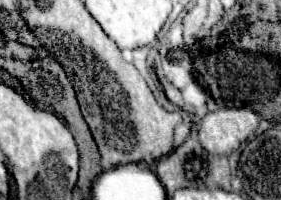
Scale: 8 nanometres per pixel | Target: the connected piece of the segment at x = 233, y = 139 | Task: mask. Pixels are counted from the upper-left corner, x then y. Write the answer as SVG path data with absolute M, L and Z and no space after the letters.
M219 108L201 120L199 144L213 156L229 156L257 130L259 120L247 108Z

